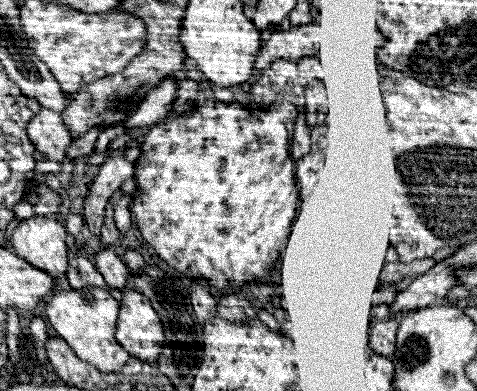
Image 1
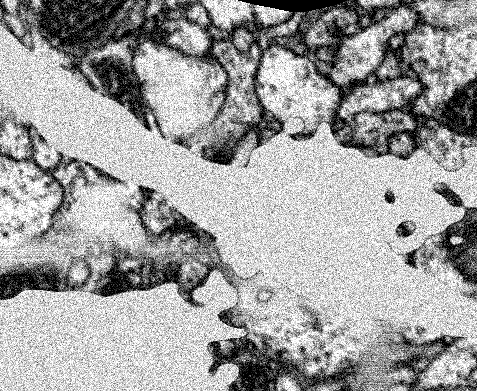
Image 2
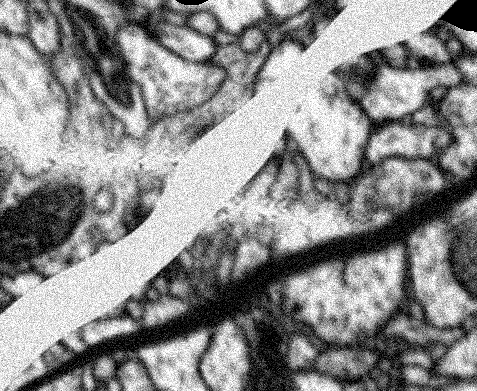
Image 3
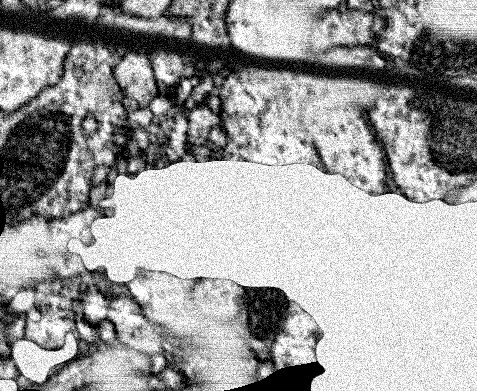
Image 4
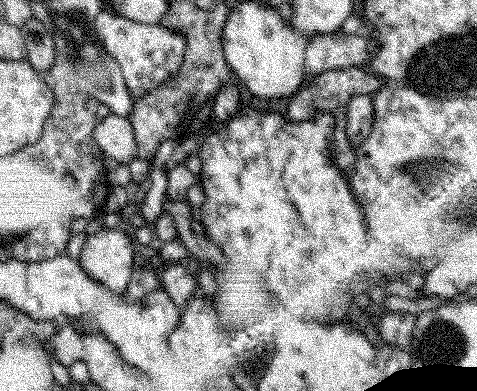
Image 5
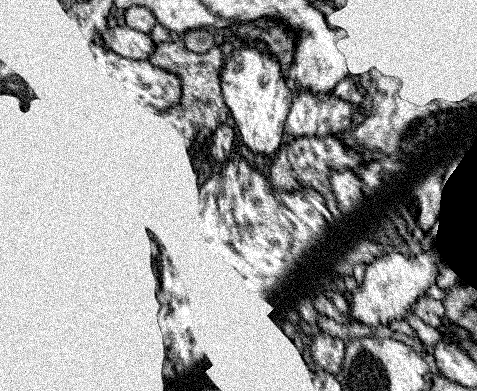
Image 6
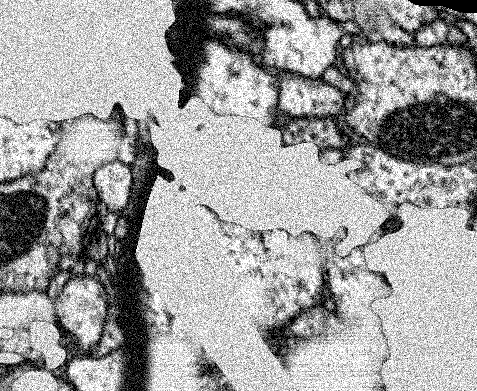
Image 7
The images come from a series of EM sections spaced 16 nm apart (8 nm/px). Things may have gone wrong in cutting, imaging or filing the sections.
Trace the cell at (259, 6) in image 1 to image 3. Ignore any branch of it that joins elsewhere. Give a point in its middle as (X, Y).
(394, 93)

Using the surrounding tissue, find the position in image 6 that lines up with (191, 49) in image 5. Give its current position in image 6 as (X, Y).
(189, 85)

